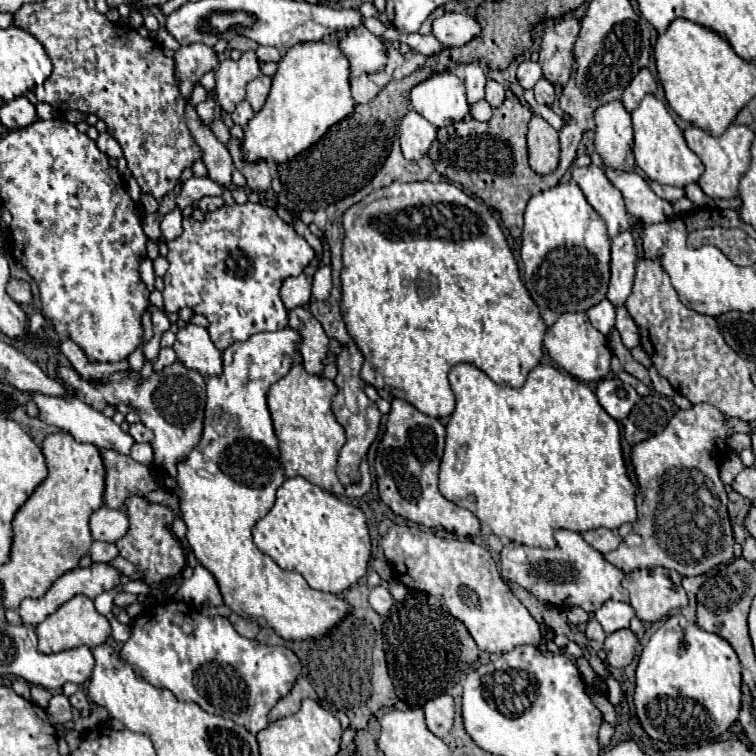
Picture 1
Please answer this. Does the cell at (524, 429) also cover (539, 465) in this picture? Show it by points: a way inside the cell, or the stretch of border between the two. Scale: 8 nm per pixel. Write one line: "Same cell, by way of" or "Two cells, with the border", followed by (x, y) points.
Same cell, by way of (533, 446)

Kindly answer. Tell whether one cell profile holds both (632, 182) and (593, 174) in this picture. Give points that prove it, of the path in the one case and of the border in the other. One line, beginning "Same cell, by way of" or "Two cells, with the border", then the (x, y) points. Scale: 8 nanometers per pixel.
Two cells, with the border (604, 167), (608, 179), (622, 192), (626, 209), (632, 221)

